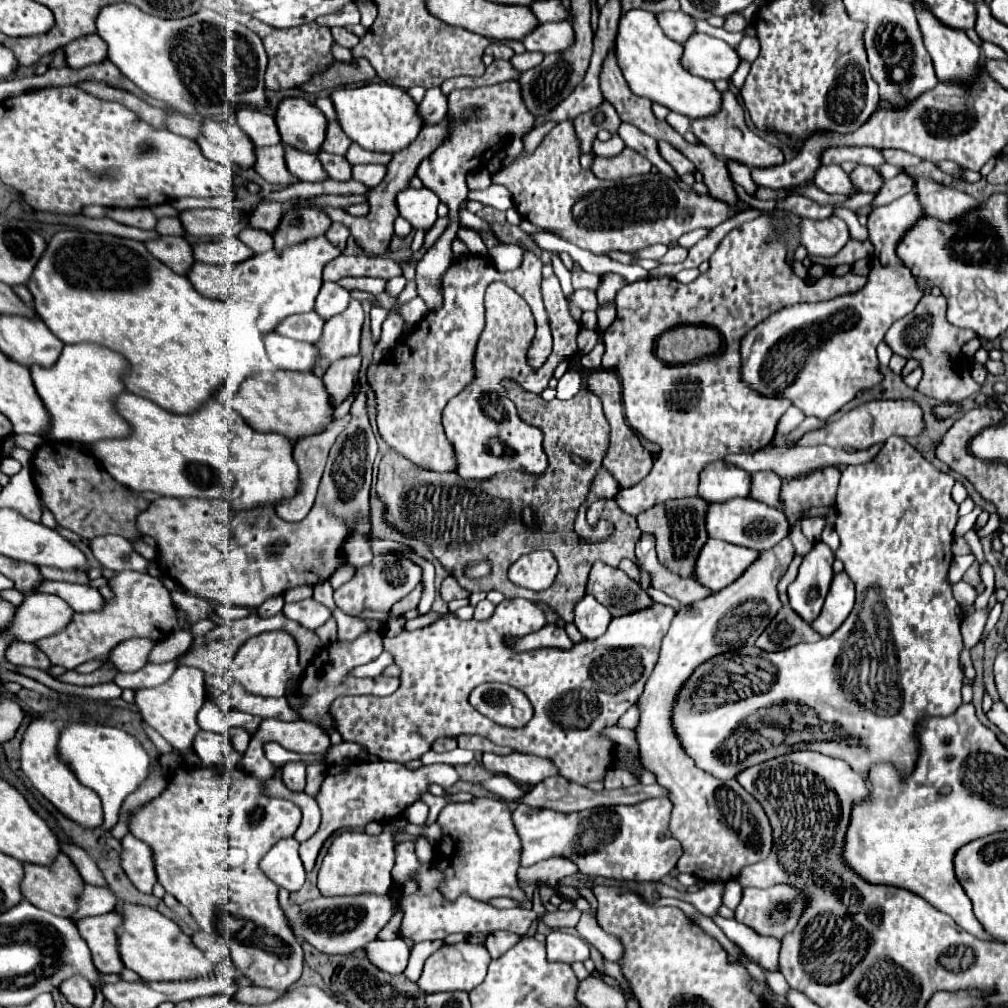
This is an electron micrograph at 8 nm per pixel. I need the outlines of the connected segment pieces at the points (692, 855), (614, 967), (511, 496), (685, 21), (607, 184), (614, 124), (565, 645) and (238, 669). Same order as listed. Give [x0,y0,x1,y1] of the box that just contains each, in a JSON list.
[[639,538,793,880],[603,960,631,992],[377,380,641,622],[657,10,695,44],[493,120,735,254],[579,100,621,134],[509,624,573,652],[231,630,301,696]]

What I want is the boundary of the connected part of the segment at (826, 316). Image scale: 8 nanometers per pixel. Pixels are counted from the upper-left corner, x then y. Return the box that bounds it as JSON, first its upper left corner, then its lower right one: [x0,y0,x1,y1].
[741,284,921,420]

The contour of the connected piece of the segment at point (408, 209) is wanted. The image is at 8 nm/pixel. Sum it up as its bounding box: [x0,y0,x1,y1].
[397,188,439,230]

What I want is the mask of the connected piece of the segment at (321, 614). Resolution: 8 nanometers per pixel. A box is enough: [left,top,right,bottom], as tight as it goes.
[283,598,331,630]

